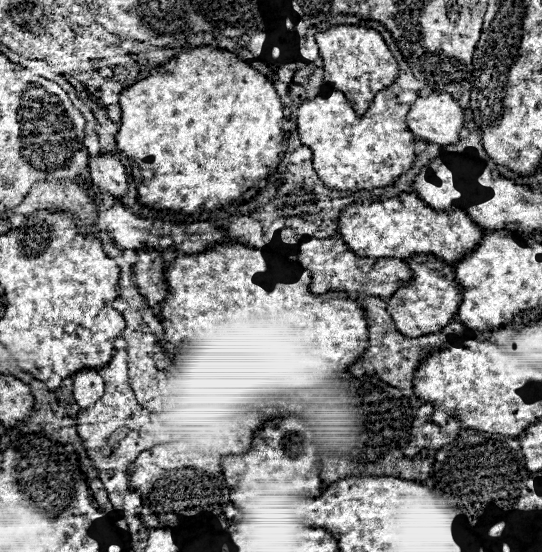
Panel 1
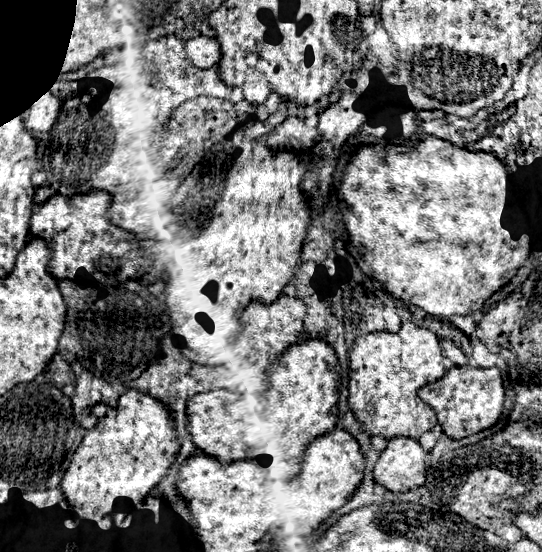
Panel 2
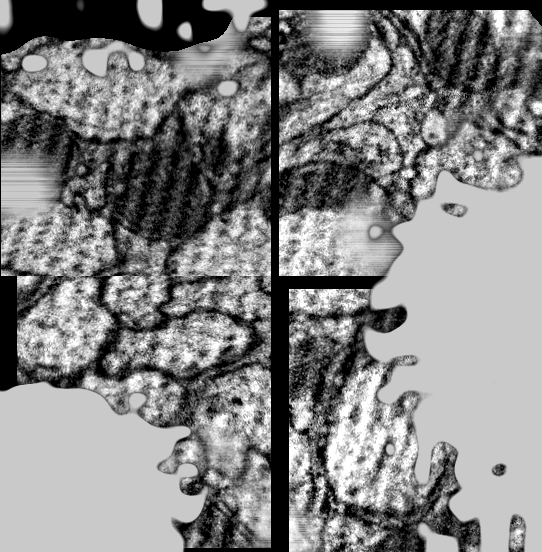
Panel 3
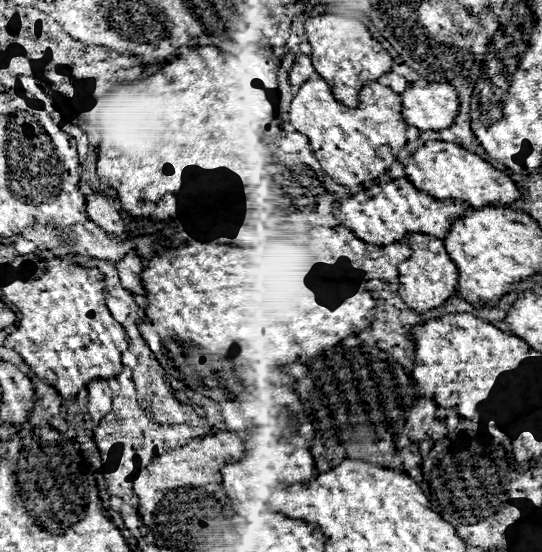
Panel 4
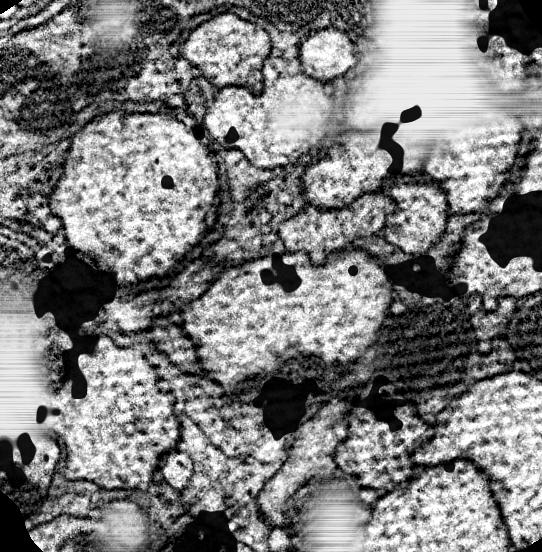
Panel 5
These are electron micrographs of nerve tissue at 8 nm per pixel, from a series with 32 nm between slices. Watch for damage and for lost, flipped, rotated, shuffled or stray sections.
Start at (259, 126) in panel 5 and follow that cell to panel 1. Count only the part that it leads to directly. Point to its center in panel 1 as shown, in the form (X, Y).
(350, 153)

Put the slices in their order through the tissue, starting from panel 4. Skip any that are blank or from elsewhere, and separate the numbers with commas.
4, 3, 2, 1, 5

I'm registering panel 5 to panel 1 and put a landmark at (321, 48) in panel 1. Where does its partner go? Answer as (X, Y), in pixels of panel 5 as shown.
(190, 57)

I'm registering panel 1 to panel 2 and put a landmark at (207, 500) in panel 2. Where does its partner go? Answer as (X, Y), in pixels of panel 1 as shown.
(502, 296)

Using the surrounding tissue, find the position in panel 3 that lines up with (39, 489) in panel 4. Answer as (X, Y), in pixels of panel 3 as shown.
(471, 39)

